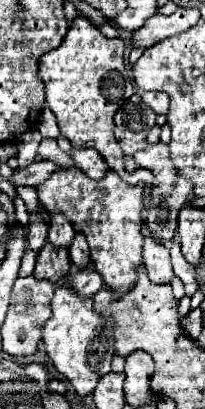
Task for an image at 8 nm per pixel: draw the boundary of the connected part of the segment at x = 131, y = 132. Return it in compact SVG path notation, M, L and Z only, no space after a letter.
M138 94L128 98L114 116L116 128L114 136L120 142L126 156L132 156L136 150L146 148L146 136L156 124L156 114L142 102Z

